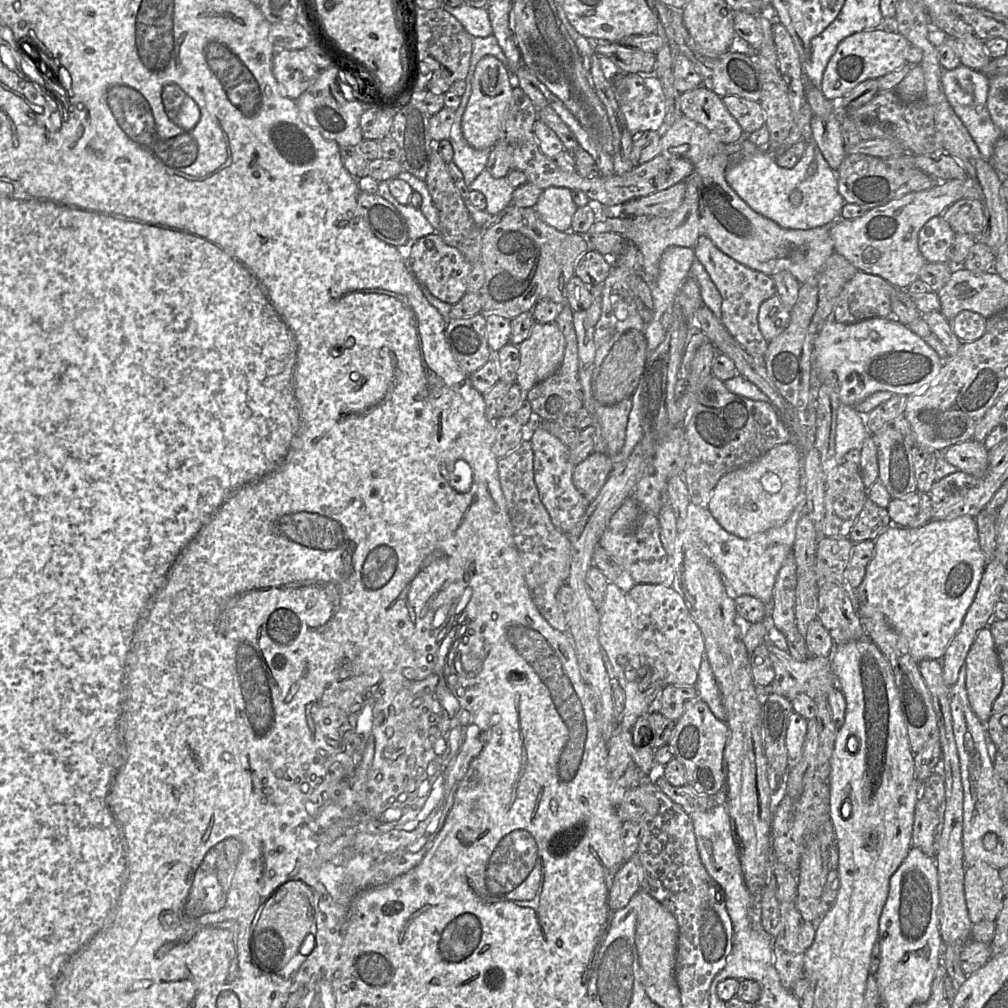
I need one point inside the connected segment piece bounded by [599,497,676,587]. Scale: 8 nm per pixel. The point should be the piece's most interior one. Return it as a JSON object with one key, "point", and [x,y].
{"point":[632,538]}

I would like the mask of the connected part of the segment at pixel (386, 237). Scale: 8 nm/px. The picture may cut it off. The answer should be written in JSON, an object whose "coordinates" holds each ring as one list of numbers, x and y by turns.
{"coordinates":[[359,191,357,205,372,233,388,245,400,248,409,242,403,215,378,194]]}

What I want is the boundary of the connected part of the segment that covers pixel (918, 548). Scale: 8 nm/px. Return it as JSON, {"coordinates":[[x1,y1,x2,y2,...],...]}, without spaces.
{"coordinates":[[963,515,952,520,930,519,915,528,891,523,875,539,872,557,862,582,855,588,855,597,859,606,870,606,884,614,890,625,906,638,909,653,915,661,941,661,975,596,986,563,979,545,975,517]]}

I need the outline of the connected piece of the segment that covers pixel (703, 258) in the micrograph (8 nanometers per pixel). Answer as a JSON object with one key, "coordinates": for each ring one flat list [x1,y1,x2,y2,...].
{"coordinates":[[700,236,694,247,696,259,702,263,722,296,721,322,731,336,759,364,765,364,769,342,759,328,761,304,777,295,777,287,772,277,737,262,726,255,707,236]]}

